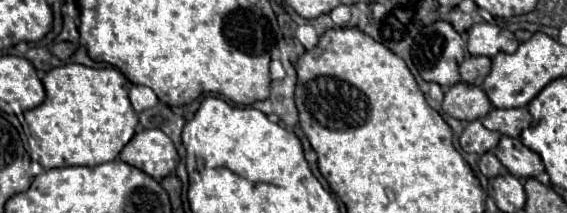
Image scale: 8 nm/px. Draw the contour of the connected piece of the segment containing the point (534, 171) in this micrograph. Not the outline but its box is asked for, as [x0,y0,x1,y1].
[494,136,544,178]

